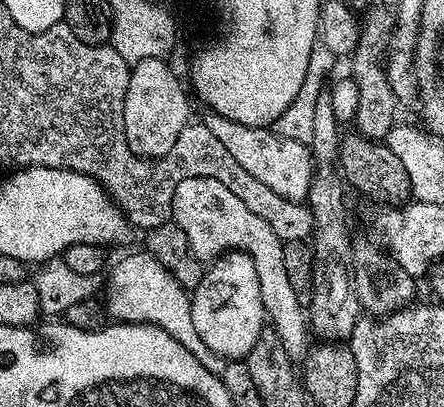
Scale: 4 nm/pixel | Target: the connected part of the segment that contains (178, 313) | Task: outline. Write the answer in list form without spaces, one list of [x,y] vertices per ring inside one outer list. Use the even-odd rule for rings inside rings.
[[[146,251],[131,253],[114,265],[115,262],[110,266],[105,277],[105,294],[107,293],[105,308],[108,314],[119,323],[152,325],[169,335],[173,335],[173,339],[177,339],[177,343],[181,343],[181,347],[185,347],[185,351],[192,353],[209,372],[222,377],[228,358],[211,353],[209,347],[205,347],[205,343],[201,343],[201,335],[197,335],[197,327],[193,327],[193,311],[191,310],[191,298],[188,290],[183,289],[181,283],[177,283],[177,279],[173,279],[173,275],[169,275],[169,271],[165,271],[165,267],[161,267],[161,263],[157,263],[157,259],[153,259]]]

